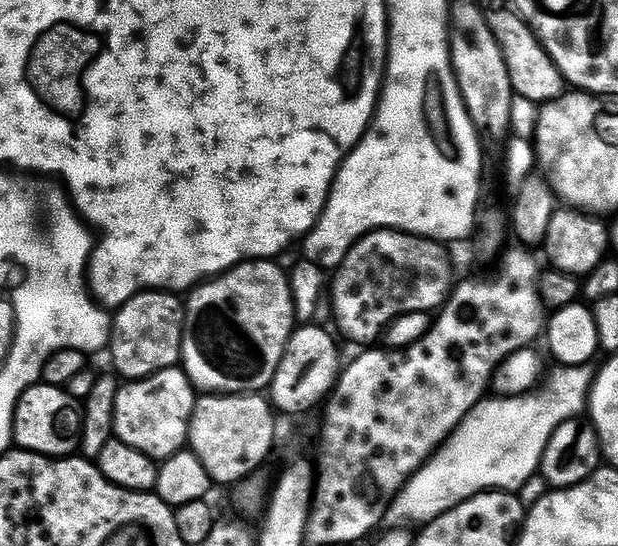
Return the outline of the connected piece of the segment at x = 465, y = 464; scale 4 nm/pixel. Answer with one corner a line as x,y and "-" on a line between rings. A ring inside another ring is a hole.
568,365
556,368
547,390
540,397
497,397
488,396
479,401
465,415
465,419
451,432
450,437
431,454
431,458
419,468
411,480
396,495
393,509
403,517
412,517
418,523
435,521
441,515
453,511
461,503
488,491
519,491
519,488
540,472
543,452
549,439
561,427
561,423
584,416
589,405
591,387
595,383
596,370
591,365

